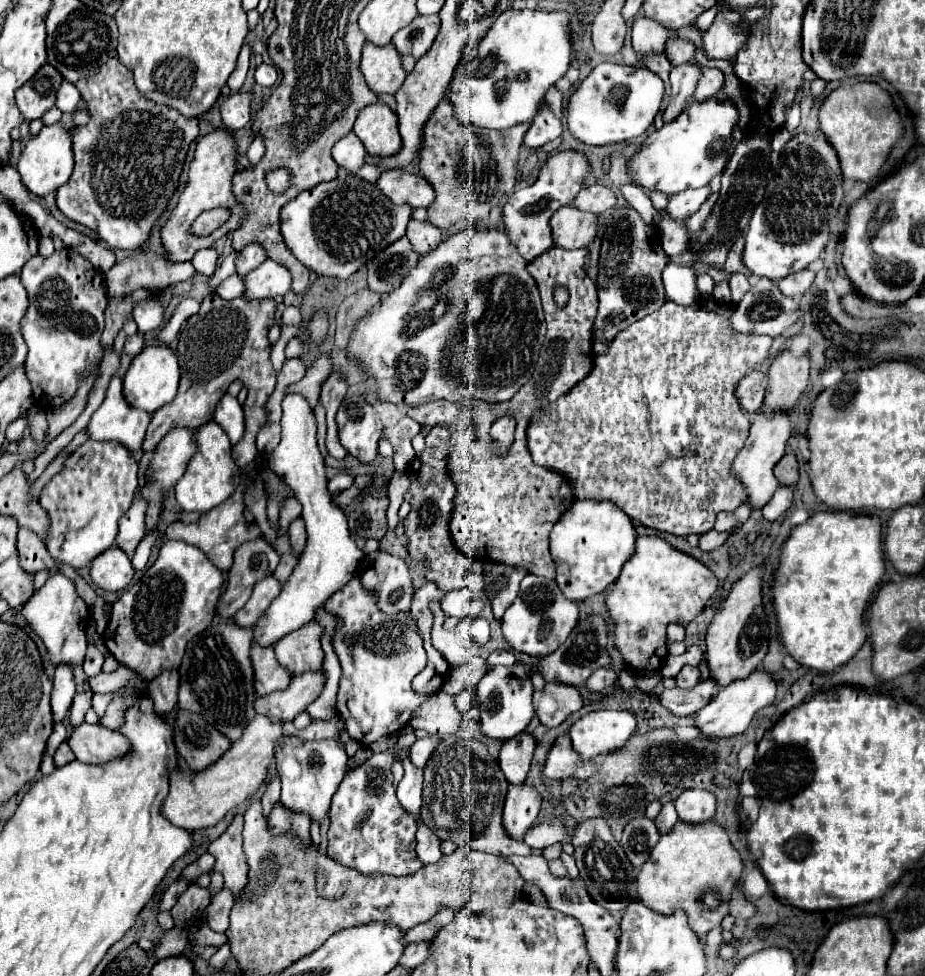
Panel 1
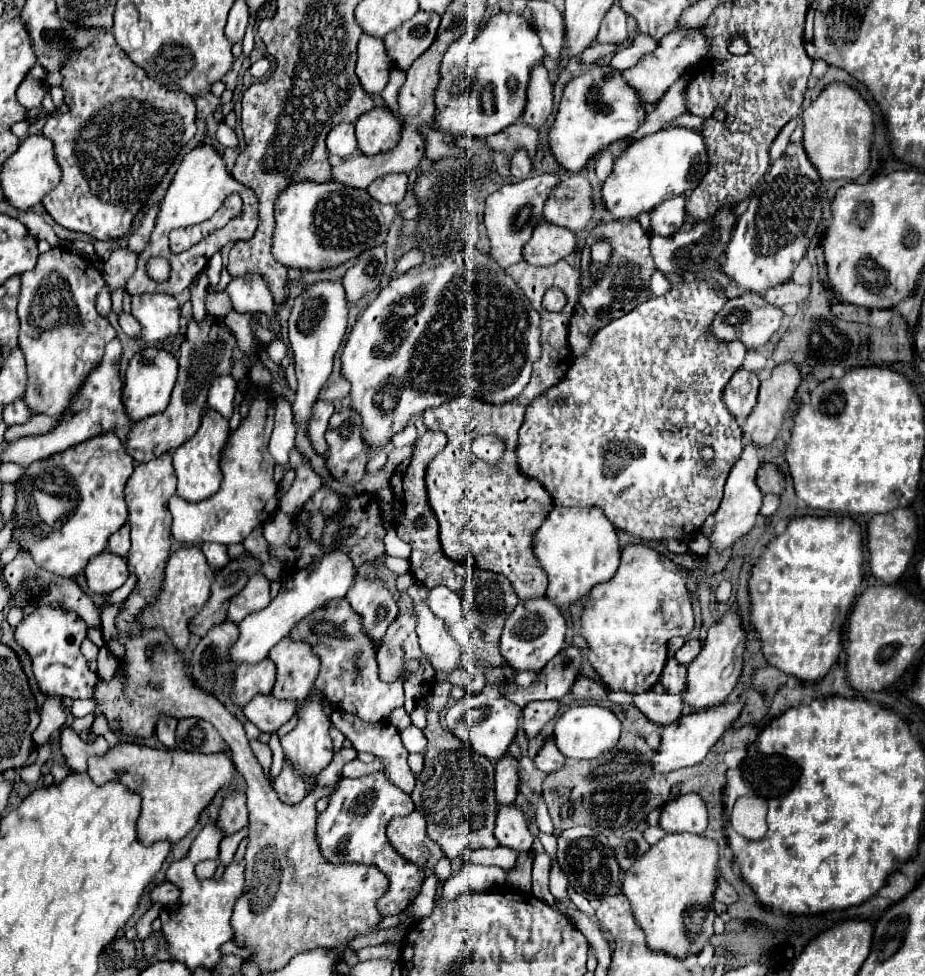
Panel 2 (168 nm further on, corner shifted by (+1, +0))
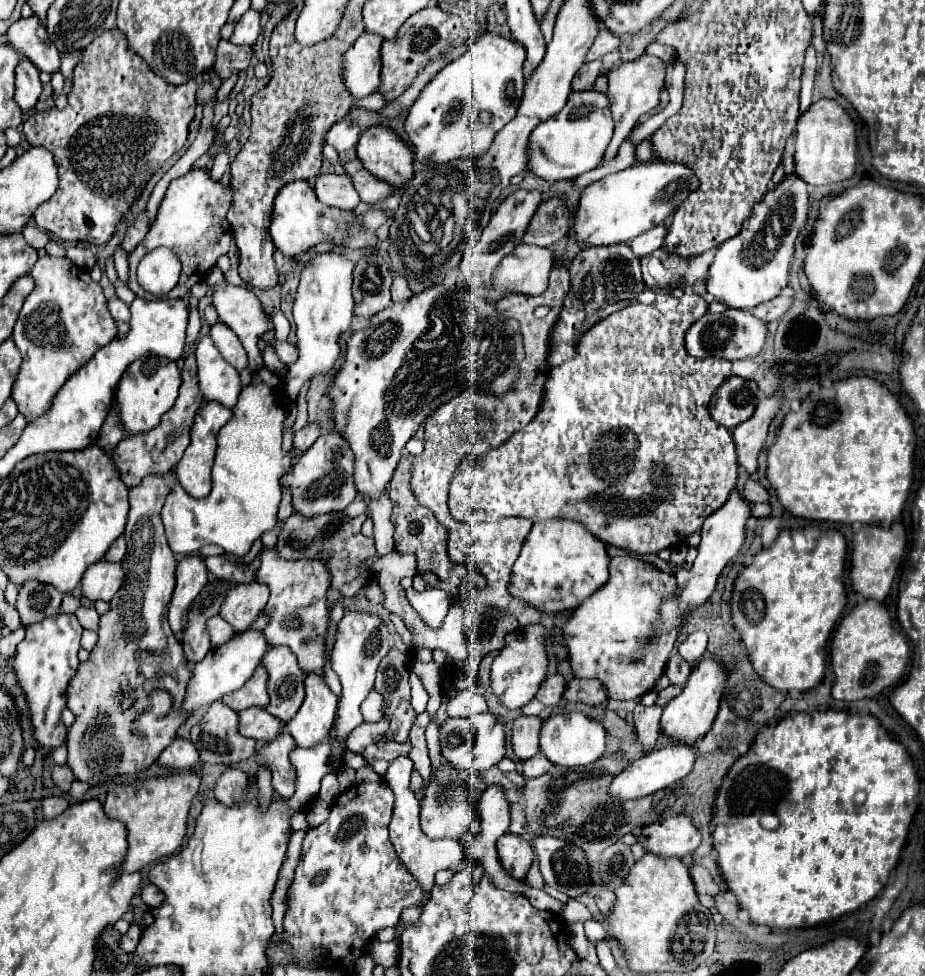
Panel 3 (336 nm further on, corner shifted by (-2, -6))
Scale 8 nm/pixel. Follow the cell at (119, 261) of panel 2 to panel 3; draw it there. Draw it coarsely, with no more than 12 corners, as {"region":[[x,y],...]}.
{"region":[[148,213],[128,225],[122,247],[130,253],[150,229]]}

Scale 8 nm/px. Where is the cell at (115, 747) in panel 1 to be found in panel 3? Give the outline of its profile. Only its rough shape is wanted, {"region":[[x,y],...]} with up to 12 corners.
{"region":[[168,775],[110,791],[126,825],[122,873],[172,855],[200,779]]}

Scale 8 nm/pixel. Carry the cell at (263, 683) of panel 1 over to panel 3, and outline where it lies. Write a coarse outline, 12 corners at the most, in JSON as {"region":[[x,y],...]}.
{"region":[[260,665],[242,689],[222,701],[236,713],[268,705],[268,673]]}

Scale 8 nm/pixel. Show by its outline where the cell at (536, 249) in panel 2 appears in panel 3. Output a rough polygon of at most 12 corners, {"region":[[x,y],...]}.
{"region":[[520,245],[492,273],[486,301],[542,295],[554,265],[546,247]]}

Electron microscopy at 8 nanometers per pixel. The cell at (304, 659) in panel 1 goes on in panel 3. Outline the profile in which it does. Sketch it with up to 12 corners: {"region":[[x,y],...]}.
{"region":[[270,647],[268,711],[288,723],[304,701],[304,671]]}

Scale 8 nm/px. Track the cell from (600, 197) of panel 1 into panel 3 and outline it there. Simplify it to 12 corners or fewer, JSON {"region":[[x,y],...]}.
{"region":[[562,199],[536,209],[520,243],[548,247],[568,235]]}

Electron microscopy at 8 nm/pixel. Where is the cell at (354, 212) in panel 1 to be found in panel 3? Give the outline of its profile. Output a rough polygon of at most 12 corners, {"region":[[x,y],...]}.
{"region":[[306,181],[274,197],[270,237],[286,257],[324,241],[376,249],[384,211],[340,211]]}

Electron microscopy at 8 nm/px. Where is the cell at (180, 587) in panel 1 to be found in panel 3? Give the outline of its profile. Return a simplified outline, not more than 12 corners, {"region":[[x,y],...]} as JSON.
{"region":[[200,555],[180,559],[168,623],[184,631],[188,607],[208,581]]}

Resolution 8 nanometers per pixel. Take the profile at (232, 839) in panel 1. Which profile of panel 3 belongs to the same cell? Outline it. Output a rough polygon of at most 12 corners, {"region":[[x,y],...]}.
{"region":[[228,767],[216,781],[216,799],[238,803],[246,791],[248,775]]}

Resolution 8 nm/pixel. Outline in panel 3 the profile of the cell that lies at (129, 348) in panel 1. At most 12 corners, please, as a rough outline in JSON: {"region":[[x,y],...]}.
{"region":[[116,295],[108,299],[108,311],[116,321],[130,321],[130,309]]}

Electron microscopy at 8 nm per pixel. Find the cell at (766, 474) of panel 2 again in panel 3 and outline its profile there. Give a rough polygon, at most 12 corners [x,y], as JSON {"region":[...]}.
{"region":[[748,479],[742,497],[748,503],[768,503],[768,491]]}

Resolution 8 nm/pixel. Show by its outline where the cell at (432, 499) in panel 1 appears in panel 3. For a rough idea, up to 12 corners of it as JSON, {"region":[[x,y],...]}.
{"region":[[412,455],[388,485],[396,551],[428,587],[458,597],[468,565],[450,561],[446,527],[410,491]]}

